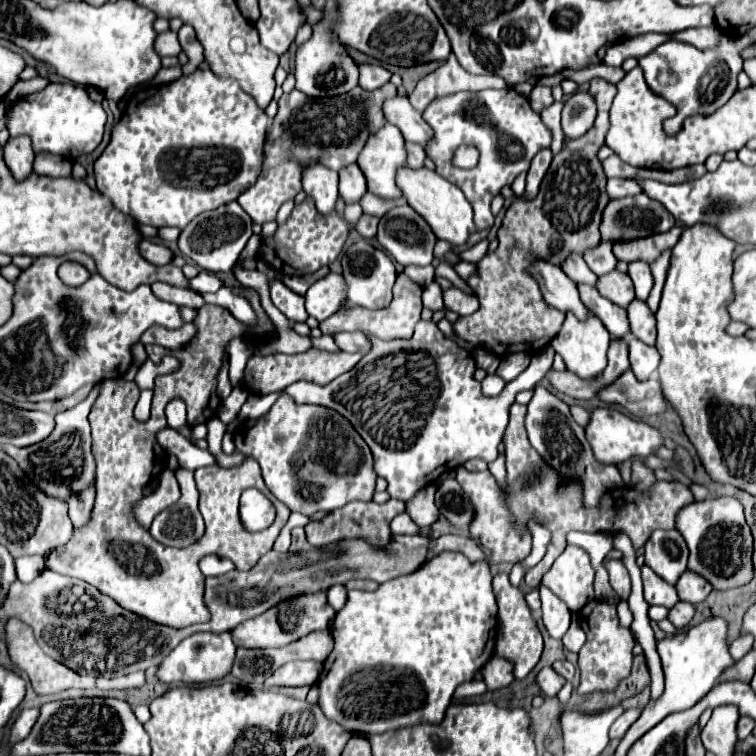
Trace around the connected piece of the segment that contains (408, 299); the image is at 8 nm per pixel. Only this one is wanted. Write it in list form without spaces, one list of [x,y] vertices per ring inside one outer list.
[[[404,272],[398,274],[396,278],[396,286],[394,286],[394,300],[390,302],[388,308],[380,308],[380,310],[364,310],[360,306],[352,306],[346,312],[340,310],[334,316],[330,316],[328,320],[320,322],[320,330],[322,332],[362,332],[362,334],[372,334],[376,338],[384,338],[384,340],[396,340],[396,338],[412,338],[414,326],[420,322],[420,312],[422,312],[422,286],[418,286],[414,280],[410,280]]]

